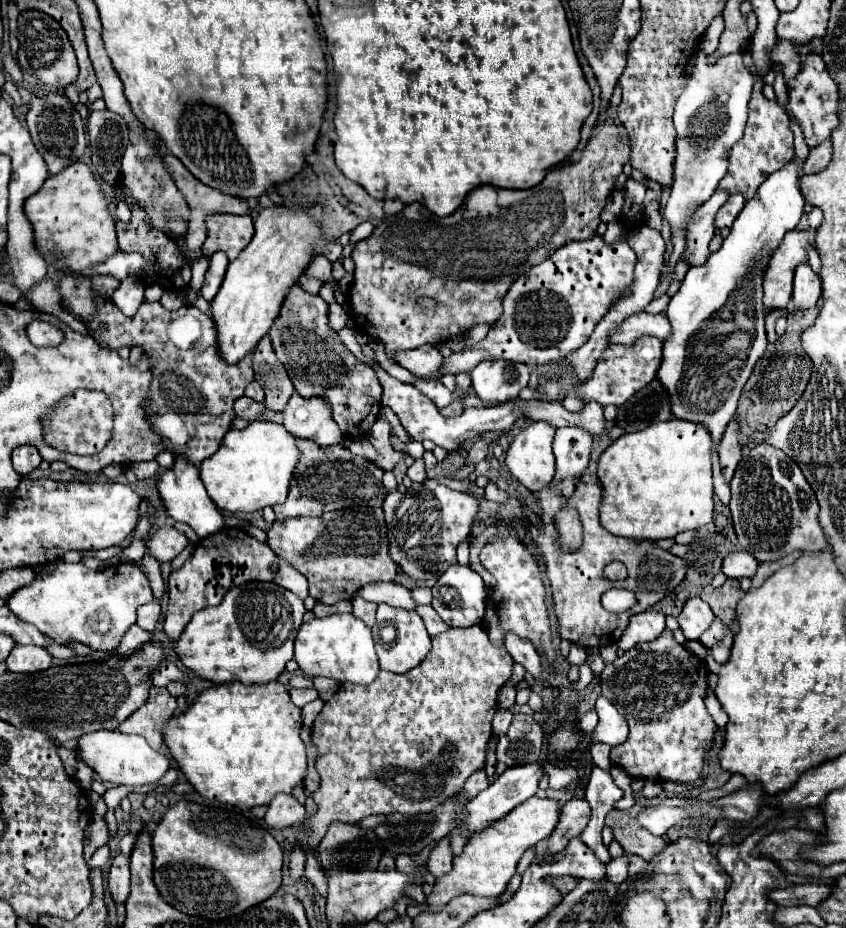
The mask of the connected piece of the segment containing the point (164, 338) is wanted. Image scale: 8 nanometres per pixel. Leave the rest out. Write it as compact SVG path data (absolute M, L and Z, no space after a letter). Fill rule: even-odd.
M97 298L97 304L101 306L99 314L85 322L91 336L107 348L145 348L145 354L153 358L153 384L149 402L145 404L147 416L153 422L157 416L167 412L179 414L189 432L187 458L191 464L199 466L221 446L231 420L235 418L233 402L245 392L247 384L255 380L253 352L249 352L237 364L225 362L217 346L217 330L213 318L191 304L169 312L159 302L145 302L131 318L125 316L111 300Z

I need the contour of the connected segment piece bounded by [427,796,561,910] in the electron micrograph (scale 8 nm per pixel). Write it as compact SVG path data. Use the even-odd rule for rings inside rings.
M533 796L523 804L519 804L517 808L513 808L513 812L509 812L509 816L505 816L503 820L491 824L487 830L473 836L473 840L465 844L461 856L453 858L453 870L435 882L433 892L427 896L427 906L431 910L443 908L449 900L453 900L459 894L475 894L485 898L501 896L509 880L513 878L521 856L537 842L547 840L551 836L559 820L559 810L561 804L557 800L553 798L541 800L539 796Z

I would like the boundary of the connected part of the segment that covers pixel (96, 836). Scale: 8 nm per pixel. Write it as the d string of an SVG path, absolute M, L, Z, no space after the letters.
M95 816L95 818L89 822L89 826L87 826L87 836L85 836L85 860L87 860L87 862L91 860L93 852L95 852L99 846L105 844L103 838L107 838L105 842L109 842L109 838L111 838L111 836L109 836L109 830L107 830L107 822L105 822L103 816Z

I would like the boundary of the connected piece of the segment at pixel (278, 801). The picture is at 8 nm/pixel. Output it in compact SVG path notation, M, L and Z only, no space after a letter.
M277 794L265 814L265 822L271 828L289 828L293 824L303 824L307 818L307 810L289 794Z

